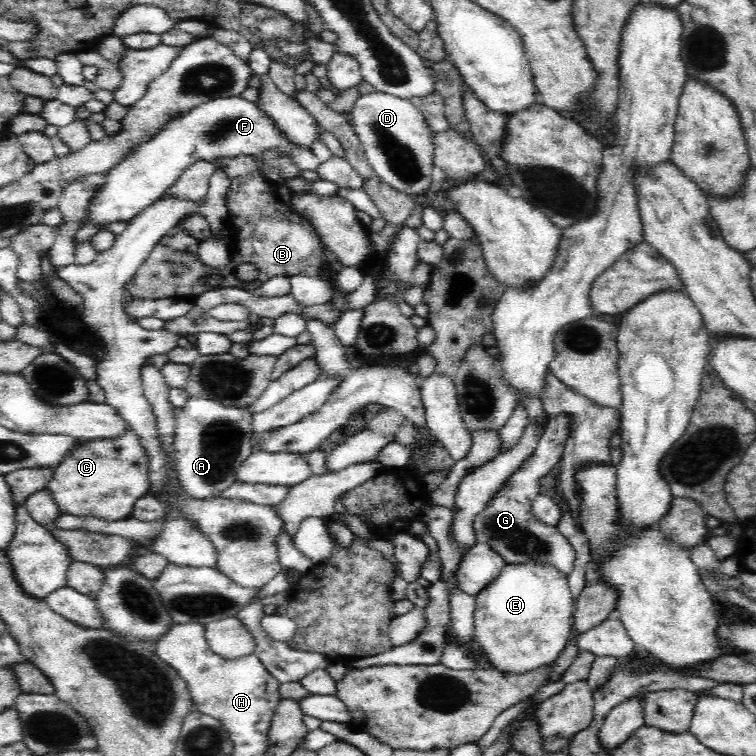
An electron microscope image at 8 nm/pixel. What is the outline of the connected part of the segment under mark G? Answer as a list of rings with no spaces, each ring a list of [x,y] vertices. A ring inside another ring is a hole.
[[[560,413],[548,419],[548,424],[546,424],[542,438],[538,440],[534,454],[518,468],[517,472],[514,472],[502,491],[474,520],[477,543],[490,545],[507,564],[528,562],[549,564],[566,575],[574,570],[577,557],[572,544],[561,534],[556,525],[545,525],[532,513],[532,503],[540,494],[541,480],[561,462],[564,444],[568,442],[568,436],[570,436],[570,428],[572,428],[572,417],[566,413]]]

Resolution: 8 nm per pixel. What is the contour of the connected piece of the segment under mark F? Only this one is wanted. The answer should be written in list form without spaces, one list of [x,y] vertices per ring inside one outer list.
[[[240,95],[202,102],[190,112],[174,116],[164,125],[165,128],[150,143],[137,147],[130,156],[106,172],[104,184],[100,184],[100,188],[92,194],[90,212],[82,226],[90,222],[106,226],[113,222],[131,221],[144,208],[162,199],[164,192],[174,186],[182,172],[199,160],[215,161],[220,157],[240,155],[258,157],[266,151],[278,151],[290,155],[302,170],[314,171],[321,163],[310,148],[292,145],[257,103]]]

